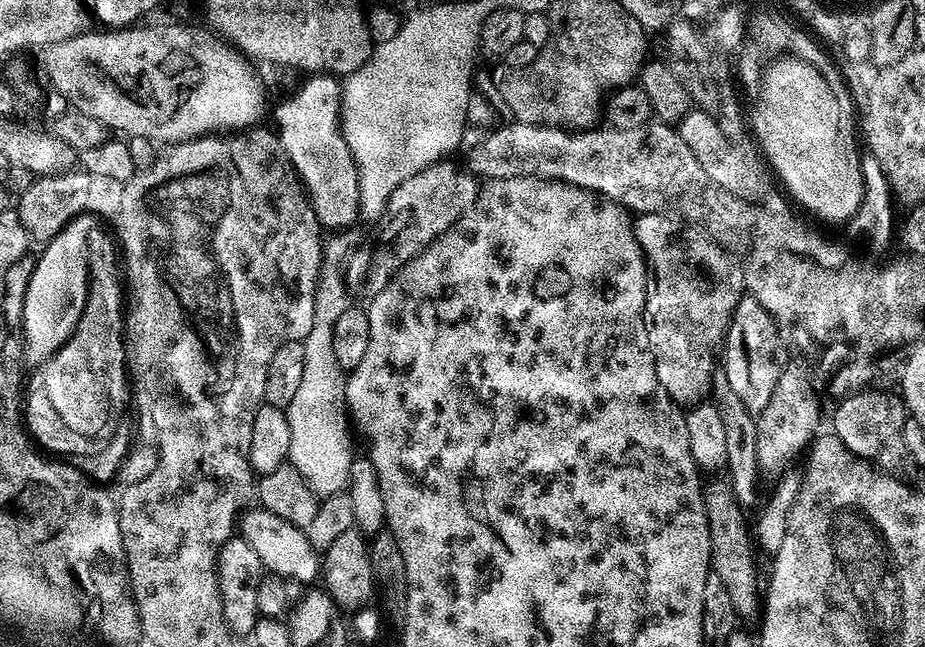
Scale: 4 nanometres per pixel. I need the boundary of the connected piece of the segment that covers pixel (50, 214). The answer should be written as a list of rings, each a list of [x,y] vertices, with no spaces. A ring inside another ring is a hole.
[[[83,170],[59,172],[57,176],[38,176],[19,193],[18,211],[22,226],[26,226],[29,237],[44,246],[52,240],[72,219],[84,213],[99,210],[100,203],[109,198],[110,182]]]

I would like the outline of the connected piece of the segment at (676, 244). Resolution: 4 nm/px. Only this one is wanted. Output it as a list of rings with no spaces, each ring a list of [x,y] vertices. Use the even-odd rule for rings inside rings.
[[[658,212],[640,214],[634,220],[636,241],[650,269],[644,325],[662,390],[670,394],[675,404],[691,406],[712,392],[712,375],[718,371],[717,353],[728,332],[732,312],[746,294],[744,270],[719,244],[707,238],[680,236],[668,220],[671,219],[667,215]]]

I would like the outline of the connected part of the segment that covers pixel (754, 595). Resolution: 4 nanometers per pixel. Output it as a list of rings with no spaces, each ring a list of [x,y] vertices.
[[[727,479],[712,480],[703,485],[704,509],[706,510],[707,530],[710,533],[711,562],[713,575],[720,577],[729,591],[737,615],[750,614],[760,606],[760,589],[756,578],[756,568],[752,556],[752,538],[746,528],[743,509],[732,492]]]

